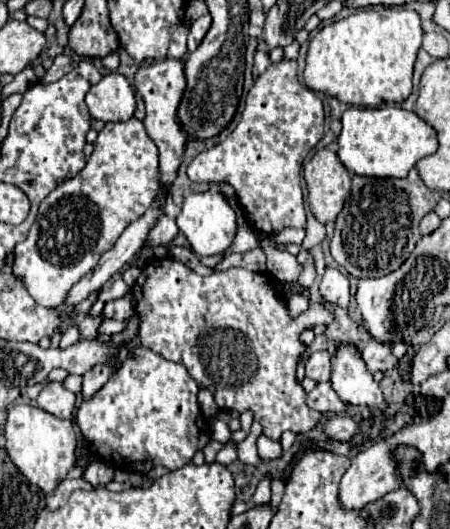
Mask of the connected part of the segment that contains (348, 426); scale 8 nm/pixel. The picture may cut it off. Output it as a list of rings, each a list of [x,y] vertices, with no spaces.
[[[339,414],[325,422],[325,432],[335,440],[351,440],[351,436],[357,432],[357,422],[347,414]]]

